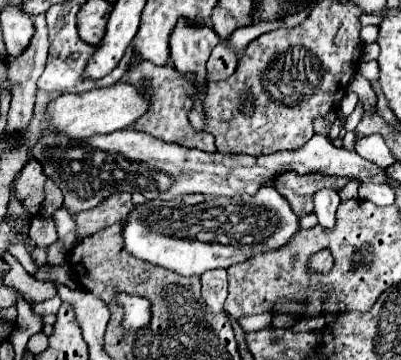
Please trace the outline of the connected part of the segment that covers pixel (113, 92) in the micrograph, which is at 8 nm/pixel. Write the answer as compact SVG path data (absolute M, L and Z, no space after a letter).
M118 81L116 85L110 85L110 87L100 87L78 95L66 93L54 99L48 105L48 119L50 119L50 129L62 131L70 135L70 139L86 139L98 133L112 133L112 131L130 127L148 111L148 107L150 107L148 95L144 95L130 83Z

